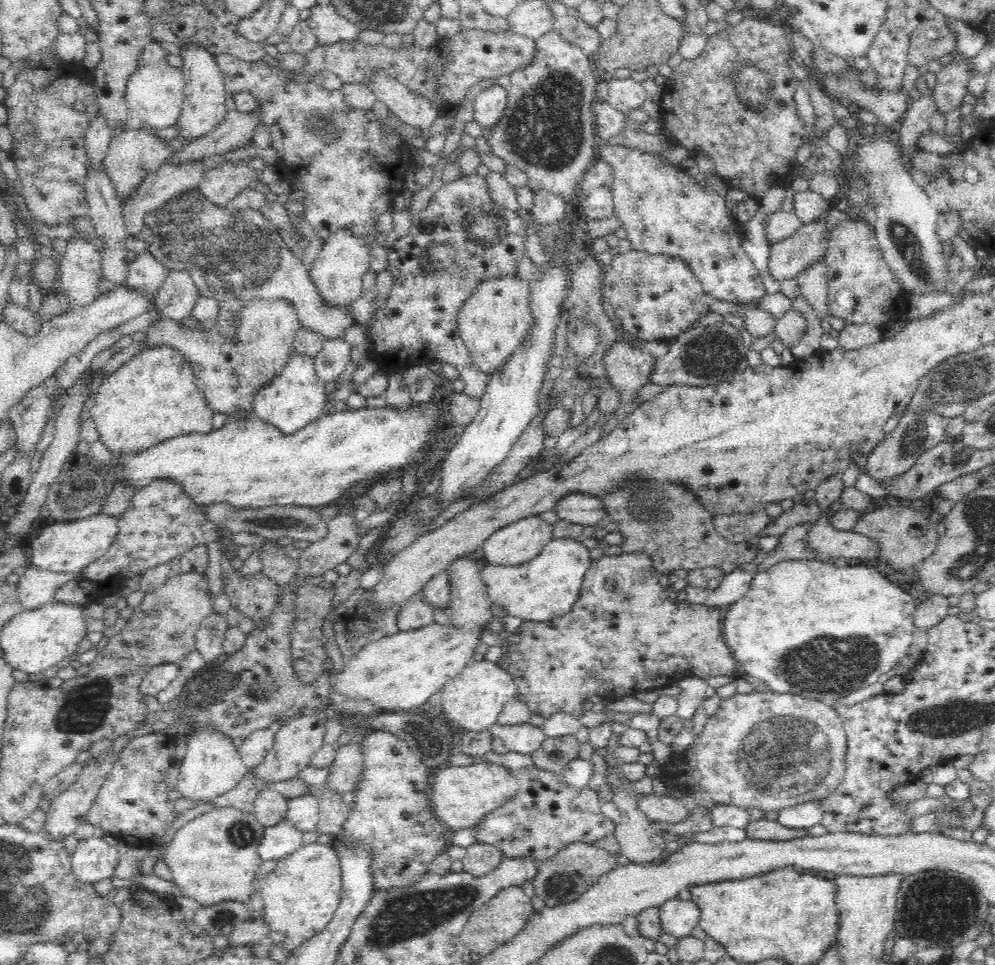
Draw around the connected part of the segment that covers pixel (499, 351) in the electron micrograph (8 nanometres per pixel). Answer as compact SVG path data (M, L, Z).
M502 277L479 284L463 304L457 318L469 352L469 362L483 374L491 376L497 376L504 362L532 342L536 323L534 304L531 304L531 282L520 277Z

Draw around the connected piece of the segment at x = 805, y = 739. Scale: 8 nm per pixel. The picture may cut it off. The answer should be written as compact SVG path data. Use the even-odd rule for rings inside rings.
M772 691L736 693L727 699L721 699L717 713L707 719L702 732L696 736L696 741L690 745L686 755L689 761L676 761L672 770L662 769L661 777L665 778L668 788L670 785L683 784L691 792L691 797L683 799L690 808L701 805L710 810L714 803L721 803L777 811L824 799L836 792L847 769L847 736L832 706L822 701Z

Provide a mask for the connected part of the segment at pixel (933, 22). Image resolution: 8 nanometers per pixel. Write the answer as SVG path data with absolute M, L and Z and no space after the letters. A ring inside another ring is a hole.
M936 18L924 19L916 26L909 46L909 65L922 67L955 50L954 37L946 25Z

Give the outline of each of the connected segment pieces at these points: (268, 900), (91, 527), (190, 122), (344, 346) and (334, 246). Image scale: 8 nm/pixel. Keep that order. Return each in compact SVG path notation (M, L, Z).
M319 842L302 845L292 854L276 861L276 868L262 877L259 885L265 902L262 919L268 925L268 930L282 932L286 939L303 942L320 932L332 920L336 912L341 890L341 862L331 845Z
M88 512L81 517L62 518L54 524L47 525L37 536L30 536L32 559L27 563L51 572L76 574L110 549L118 533L116 520L117 517L106 516L101 512L95 515Z
M188 45L180 47L183 50L183 78L185 81L184 101L181 112L177 117L177 139L183 145L192 140L211 132L224 119L227 110L225 108L224 82L220 70L214 61L214 57L204 47Z
M343 339L325 340L323 350L318 353L316 358L313 358L314 368L319 380L323 383L336 382L350 361L350 354L350 346Z
M338 231L329 236L318 250L312 266L308 268L308 279L316 287L316 294L320 295L320 302L325 304L324 307L341 310L360 296L363 291L362 274L368 270L369 264L369 249L363 239L352 235L350 231Z

